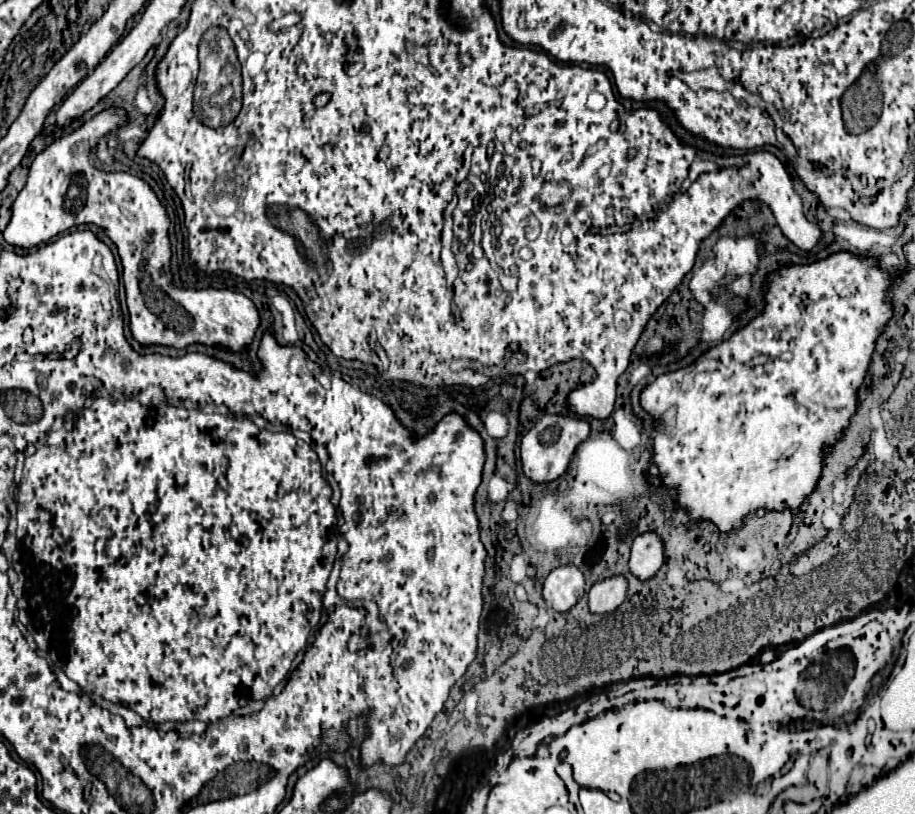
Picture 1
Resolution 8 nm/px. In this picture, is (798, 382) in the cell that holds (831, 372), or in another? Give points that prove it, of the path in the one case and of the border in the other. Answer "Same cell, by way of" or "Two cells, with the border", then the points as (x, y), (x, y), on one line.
Same cell, by way of (816, 386)

